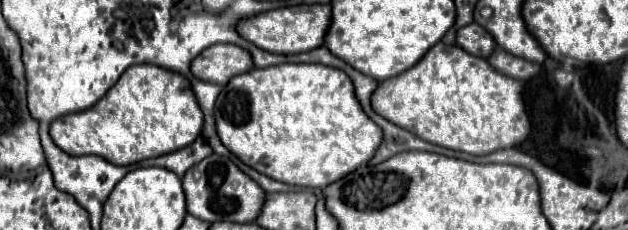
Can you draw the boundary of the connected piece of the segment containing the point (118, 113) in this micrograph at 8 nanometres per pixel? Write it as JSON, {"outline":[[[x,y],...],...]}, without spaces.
{"outline":[[[133,65],[107,95],[87,111],[51,123],[53,141],[69,155],[101,155],[113,165],[131,165],[191,145],[203,131],[203,111],[187,77],[157,65]]]}

